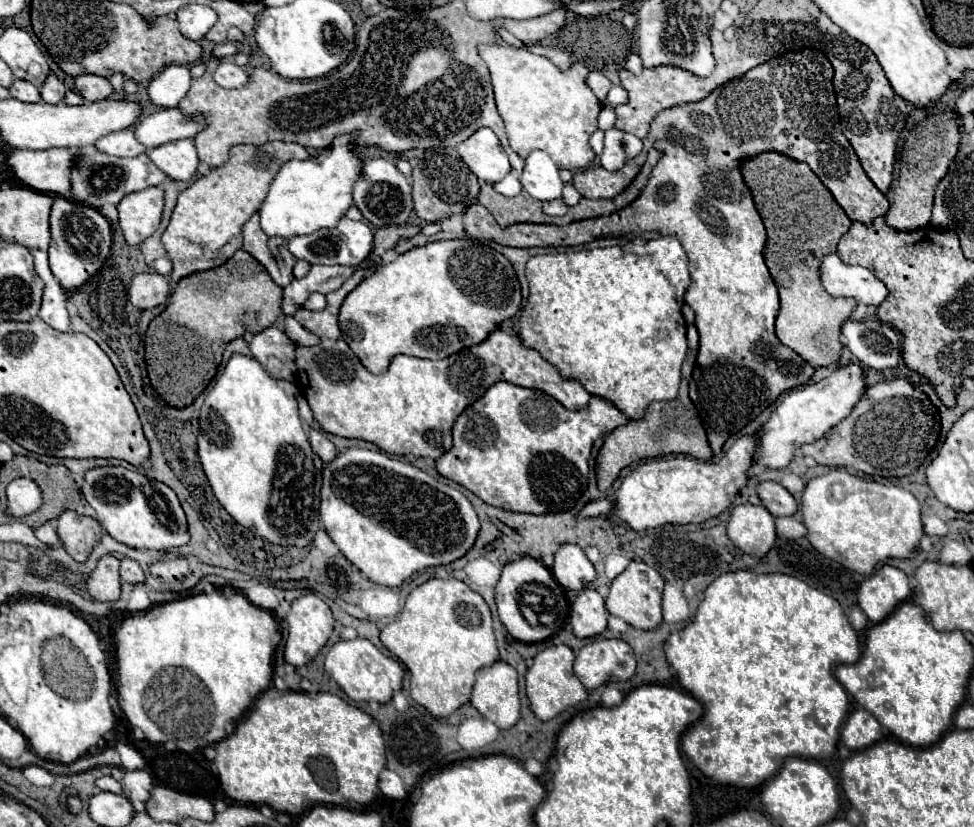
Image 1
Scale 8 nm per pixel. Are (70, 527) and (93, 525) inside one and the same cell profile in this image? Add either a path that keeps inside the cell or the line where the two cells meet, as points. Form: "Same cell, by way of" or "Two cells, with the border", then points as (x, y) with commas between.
Same cell, by way of (81, 527)

